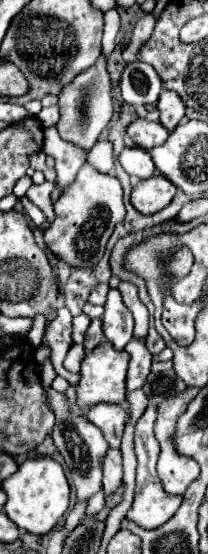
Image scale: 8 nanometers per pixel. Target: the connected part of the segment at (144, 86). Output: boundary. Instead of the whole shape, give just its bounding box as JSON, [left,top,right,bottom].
[120,62,160,106]

